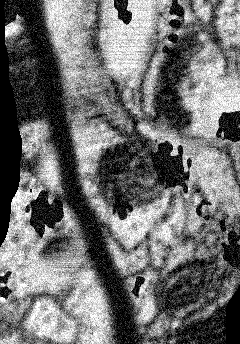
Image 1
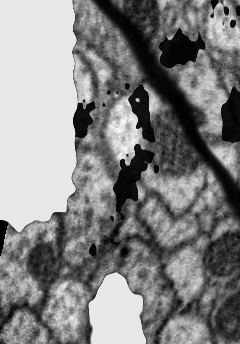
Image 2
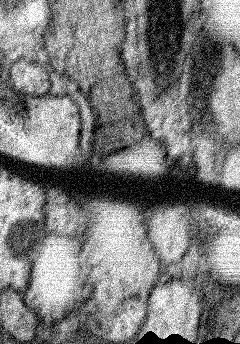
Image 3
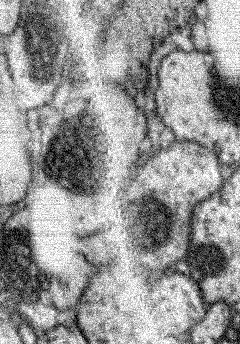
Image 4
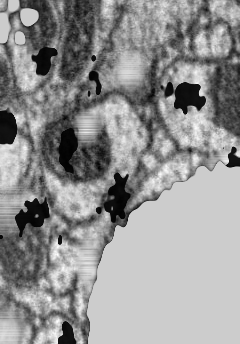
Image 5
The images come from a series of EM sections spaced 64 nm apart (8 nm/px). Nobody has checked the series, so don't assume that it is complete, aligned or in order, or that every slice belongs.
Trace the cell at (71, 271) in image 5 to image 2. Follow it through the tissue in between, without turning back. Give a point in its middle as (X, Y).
(184, 264)

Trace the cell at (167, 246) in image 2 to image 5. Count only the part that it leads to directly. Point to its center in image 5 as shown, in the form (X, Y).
(93, 235)

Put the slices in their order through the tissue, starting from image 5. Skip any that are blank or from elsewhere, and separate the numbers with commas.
5, 4, 3, 1, 2

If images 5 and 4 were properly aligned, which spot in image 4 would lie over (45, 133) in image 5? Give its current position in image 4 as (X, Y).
(48, 144)

